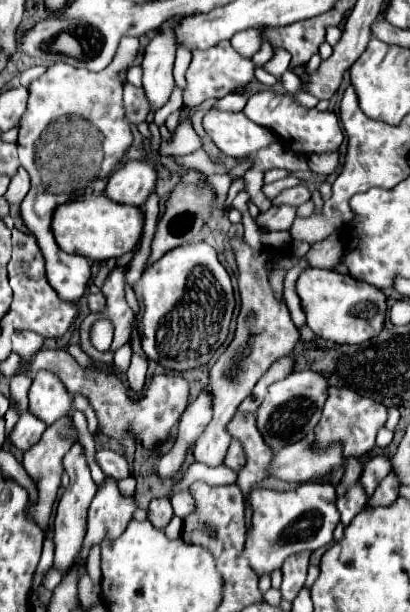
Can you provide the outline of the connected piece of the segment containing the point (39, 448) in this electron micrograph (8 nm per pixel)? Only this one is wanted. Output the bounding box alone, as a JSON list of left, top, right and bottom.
[23,417,77,527]

